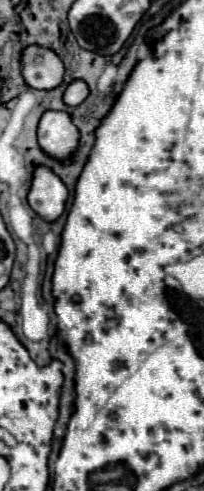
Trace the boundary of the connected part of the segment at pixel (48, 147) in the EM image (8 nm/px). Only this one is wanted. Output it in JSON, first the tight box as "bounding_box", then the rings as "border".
{"bounding_box":[38,111,78,157],"border":[[[46,111],[38,125],[38,143],[52,157],[68,157],[70,149],[74,149],[74,145],[78,145],[78,129],[72,125],[70,115],[64,111]]]}

